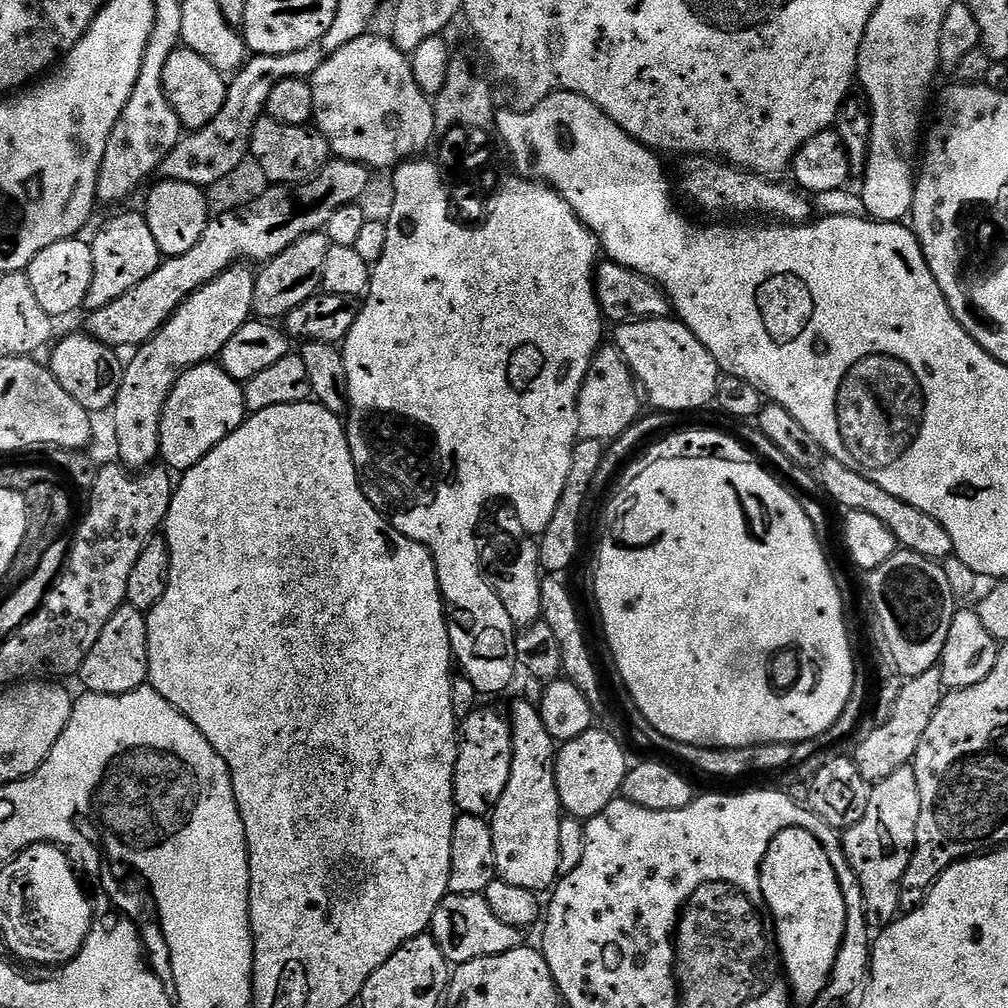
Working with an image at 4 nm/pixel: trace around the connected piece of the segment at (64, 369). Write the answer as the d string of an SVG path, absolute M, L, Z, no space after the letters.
M87 334L64 336L59 340L60 337L51 349L50 361L58 386L62 386L62 390L66 390L66 394L70 394L70 398L74 398L74 402L78 402L78 406L85 408L88 413L107 413L118 398L118 386L122 386L125 361L120 360L121 353Z

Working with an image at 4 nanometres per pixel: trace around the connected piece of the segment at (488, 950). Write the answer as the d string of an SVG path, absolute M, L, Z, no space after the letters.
M483 895L444 896L442 902L438 902L438 910L434 910L430 934L438 942L438 950L442 950L442 954L452 966L465 964L474 958L506 954L522 944L521 929L498 922Z

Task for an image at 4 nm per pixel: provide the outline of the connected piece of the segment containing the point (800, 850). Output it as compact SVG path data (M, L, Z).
M801 828L782 830L774 838L774 842L770 842L770 850L766 850L766 858L760 867L760 885L764 901L768 903L768 910L774 921L774 940L778 945L791 995L799 1003L800 1000L804 1004L819 1001L828 988L828 981L831 980L832 971L836 968L840 947L844 945L850 911L850 905L844 901L846 889L838 882L834 866L826 850L822 850L820 840Z

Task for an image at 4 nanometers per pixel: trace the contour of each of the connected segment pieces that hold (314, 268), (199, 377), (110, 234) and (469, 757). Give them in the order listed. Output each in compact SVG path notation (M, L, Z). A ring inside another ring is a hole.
M323 231L311 232L263 265L255 273L253 313L265 322L276 322L288 316L294 306L302 306L302 302L317 295L324 282L322 270L329 247L327 235Z
M219 363L195 364L180 375L166 410L162 414L160 431L160 460L169 469L183 474L199 460L206 458L218 442L222 442L246 419L244 389L241 381L230 378ZM177 468L177 469L176 469Z
M124 212L116 216L96 237L91 237L94 254L94 278L90 278L90 290L84 299L84 308L88 312L102 310L102 306L110 306L114 298L122 298L126 290L134 290L142 278L150 278L154 270L162 262L158 242L154 242L154 234L150 234L147 215L136 212Z
M477 707L458 724L458 758L454 770L454 798L463 815L487 817L496 808L512 769L512 725L509 717L492 708Z

